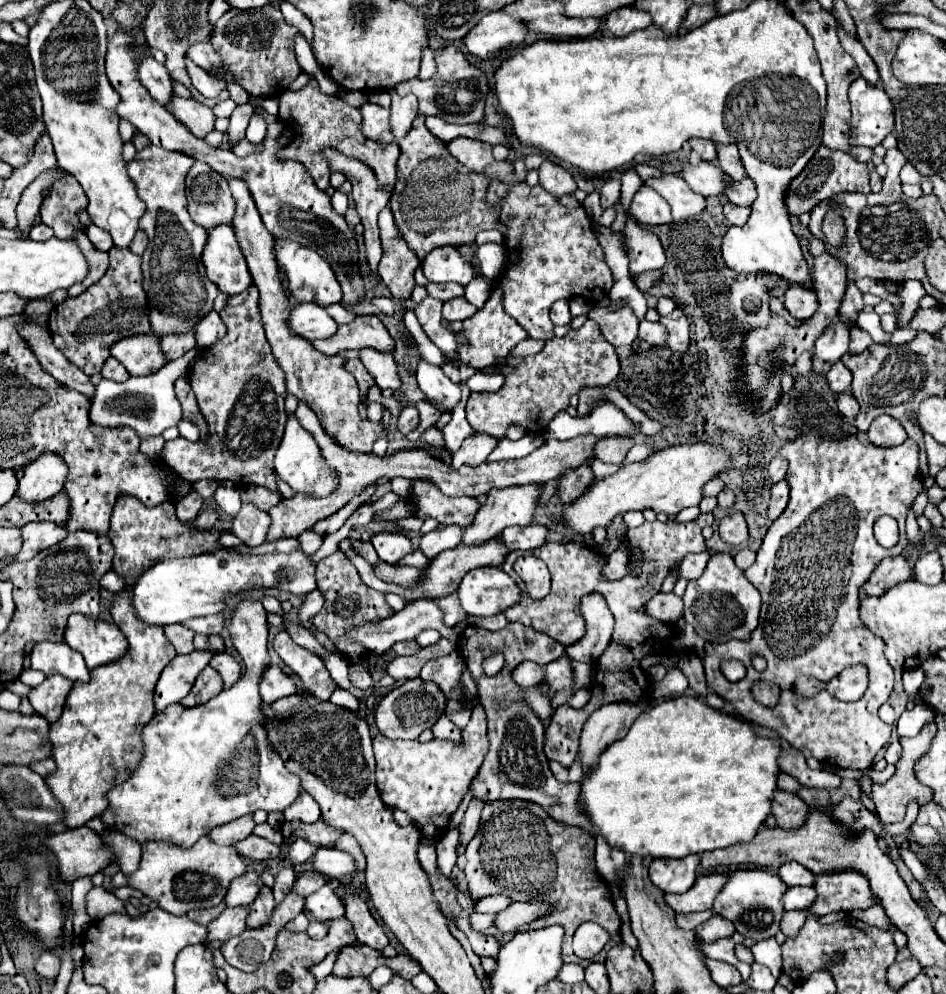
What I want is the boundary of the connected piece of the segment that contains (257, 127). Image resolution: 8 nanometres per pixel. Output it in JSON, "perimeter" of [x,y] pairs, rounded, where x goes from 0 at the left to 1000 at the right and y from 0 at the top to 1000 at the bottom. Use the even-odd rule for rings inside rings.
{"perimeter":[[[267,115],[267,117],[265,117],[265,123],[263,123],[263,127],[261,127],[261,141],[267,143],[267,145],[274,145],[274,143],[280,139],[280,129],[282,129],[280,121],[278,121],[276,117]]]}

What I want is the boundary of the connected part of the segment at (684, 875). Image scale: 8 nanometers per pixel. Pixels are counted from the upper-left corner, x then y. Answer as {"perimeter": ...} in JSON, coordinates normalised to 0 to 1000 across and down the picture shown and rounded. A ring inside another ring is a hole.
{"perimeter":[[[730,859],[722,865],[690,865],[686,871],[686,883],[690,891],[701,897],[726,897],[737,885],[739,861]]]}

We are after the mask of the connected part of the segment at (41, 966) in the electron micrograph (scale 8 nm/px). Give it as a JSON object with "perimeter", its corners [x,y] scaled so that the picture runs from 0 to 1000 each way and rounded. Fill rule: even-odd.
{"perimeter":[[[45,958],[43,964],[37,970],[37,976],[39,976],[41,982],[58,984],[62,980],[62,972],[64,972],[64,964],[62,962],[58,962],[54,958]]]}

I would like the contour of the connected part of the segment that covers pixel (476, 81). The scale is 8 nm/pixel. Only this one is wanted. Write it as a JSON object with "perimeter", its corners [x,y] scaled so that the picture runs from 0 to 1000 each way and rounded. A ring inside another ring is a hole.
{"perimeter":[[[473,46],[466,54],[460,56],[460,60],[462,60],[462,72],[453,80],[437,78],[437,80],[418,85],[415,91],[422,97],[437,93],[443,99],[443,113],[447,113],[447,117],[462,117],[462,119],[468,119],[475,125],[508,123],[513,99],[517,95],[513,74],[506,68],[498,66],[494,62],[494,58],[481,46]]]}

